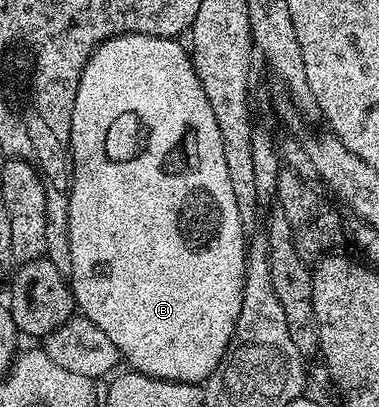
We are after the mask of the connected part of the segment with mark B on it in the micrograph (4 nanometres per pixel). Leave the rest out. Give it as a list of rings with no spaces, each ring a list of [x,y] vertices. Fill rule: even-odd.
[[[128,32],[99,44],[86,62],[86,70],[82,70],[78,94],[74,98],[74,114],[70,118],[70,287],[77,309],[94,322],[98,330],[105,332],[106,338],[114,342],[121,357],[129,360],[135,371],[159,380],[200,384],[207,381],[218,362],[222,362],[238,322],[238,310],[242,310],[246,234],[242,230],[242,218],[238,218],[238,202],[234,202],[234,189],[230,187],[226,171],[226,154],[222,150],[222,133],[218,131],[214,110],[210,110],[210,98],[206,98],[206,90],[202,90],[189,49],[180,43],[176,38]]]

